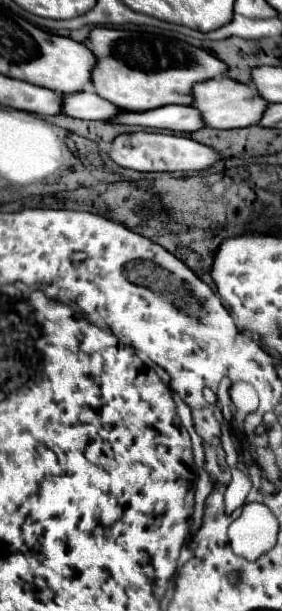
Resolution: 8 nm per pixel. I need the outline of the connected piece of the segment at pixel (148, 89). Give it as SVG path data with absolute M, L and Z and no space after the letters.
M98 27L90 33L90 43L98 57L98 65L92 75L96 93L126 111L150 111L170 103L190 105L194 101L192 87L196 83L218 79L228 73L228 65L210 51L162 35L148 33L146 45L146 33Z

